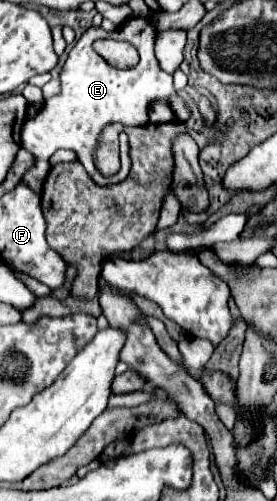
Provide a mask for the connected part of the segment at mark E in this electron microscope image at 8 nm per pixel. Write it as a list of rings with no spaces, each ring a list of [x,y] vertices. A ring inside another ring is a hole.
[[[131,17],[125,27],[117,31],[103,31],[101,27],[89,27],[81,35],[81,39],[75,43],[75,47],[69,51],[69,57],[61,69],[61,91],[59,95],[45,99],[43,109],[29,121],[25,121],[23,131],[21,131],[21,145],[35,157],[35,165],[23,175],[23,183],[31,187],[35,193],[41,193],[43,181],[49,173],[49,159],[57,149],[71,149],[77,153],[77,159],[83,163],[85,171],[97,185],[111,185],[119,183],[127,177],[129,173],[129,147],[127,147],[127,135],[119,133],[119,143],[121,143],[121,169],[117,175],[103,177],[95,165],[93,165],[93,151],[97,147],[97,139],[101,129],[107,123],[121,123],[123,127],[127,125],[145,125],[149,121],[149,105],[157,99],[165,99],[169,107],[175,113],[175,119],[185,123],[191,117],[191,111],[183,103],[183,99],[177,95],[173,89],[173,77],[165,73],[155,57],[155,37],[157,31],[153,27],[153,21],[149,17]],[[103,37],[113,37],[119,41],[127,41],[138,51],[140,60],[131,69],[117,69],[111,67],[101,55],[93,51],[93,41],[103,39]]]

